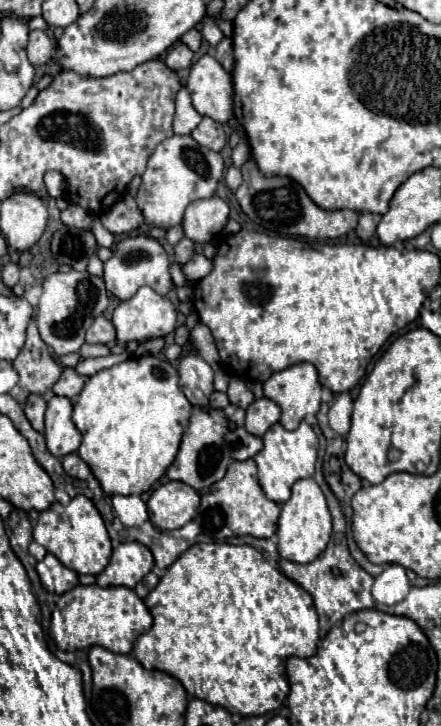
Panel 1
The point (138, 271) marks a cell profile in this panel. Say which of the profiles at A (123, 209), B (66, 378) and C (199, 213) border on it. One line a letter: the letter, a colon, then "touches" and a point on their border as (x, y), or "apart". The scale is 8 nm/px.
A: touches (129, 234)
B: apart
C: apart

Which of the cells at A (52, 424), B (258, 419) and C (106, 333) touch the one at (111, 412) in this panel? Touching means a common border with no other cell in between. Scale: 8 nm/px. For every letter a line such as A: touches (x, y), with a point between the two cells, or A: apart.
A: touches (76, 426)
B: apart
C: apart

